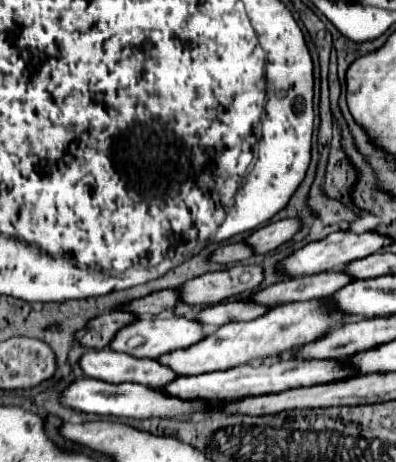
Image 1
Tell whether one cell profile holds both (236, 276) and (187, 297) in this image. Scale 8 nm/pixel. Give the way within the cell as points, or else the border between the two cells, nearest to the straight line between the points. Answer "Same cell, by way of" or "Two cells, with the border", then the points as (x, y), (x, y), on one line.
Same cell, by way of (232, 286)

